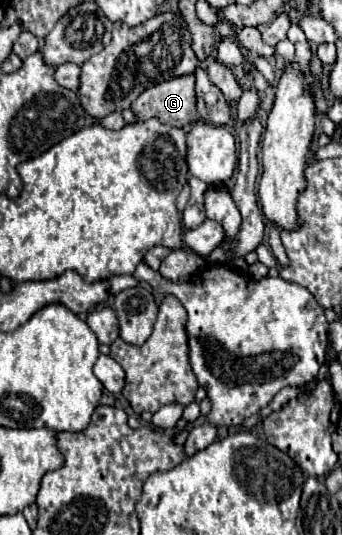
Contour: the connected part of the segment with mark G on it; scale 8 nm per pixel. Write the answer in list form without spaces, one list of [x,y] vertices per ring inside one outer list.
[[[194,76],[172,78],[168,82],[156,84],[144,90],[130,106],[138,122],[148,118],[158,118],[162,124],[174,128],[186,128],[198,122]]]

